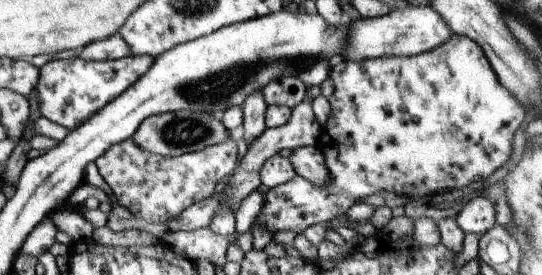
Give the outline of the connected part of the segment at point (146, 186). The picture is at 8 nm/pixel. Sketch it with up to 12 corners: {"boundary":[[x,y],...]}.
{"boundary":[[129,137],[95,160],[117,204],[161,224],[211,195],[235,141],[178,157]]}

